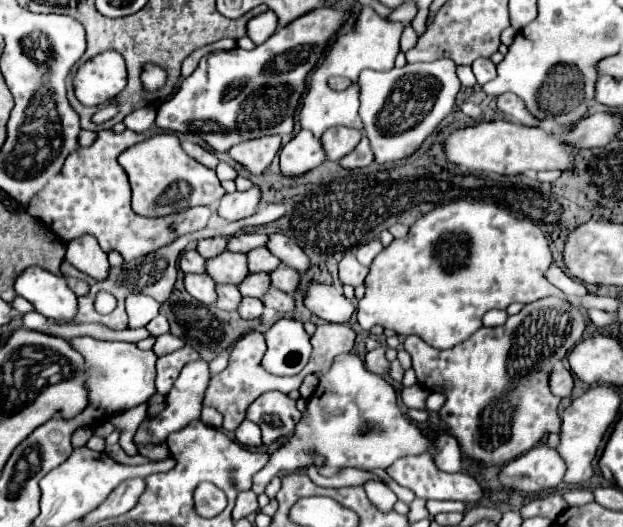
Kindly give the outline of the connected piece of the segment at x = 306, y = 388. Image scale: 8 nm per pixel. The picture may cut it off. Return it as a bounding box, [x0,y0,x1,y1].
[299,374,319,400]

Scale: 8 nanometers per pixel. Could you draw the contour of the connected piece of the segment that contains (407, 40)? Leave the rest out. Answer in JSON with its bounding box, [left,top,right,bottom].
[400,24,418,52]

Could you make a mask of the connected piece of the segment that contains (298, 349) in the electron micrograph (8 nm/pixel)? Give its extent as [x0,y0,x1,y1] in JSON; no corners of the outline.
[264,318,312,376]

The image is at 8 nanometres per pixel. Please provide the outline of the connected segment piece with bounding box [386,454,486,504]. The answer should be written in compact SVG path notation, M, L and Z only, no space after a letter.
M430 454L406 456L402 460L396 460L392 466L386 468L386 472L400 486L412 490L416 494L416 498L422 498L422 500L460 500L466 504L478 504L486 496L486 488L482 488L476 478L466 476L466 474L446 474L446 472L438 470L434 466Z

